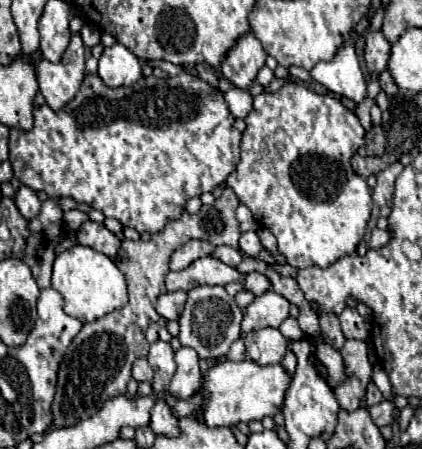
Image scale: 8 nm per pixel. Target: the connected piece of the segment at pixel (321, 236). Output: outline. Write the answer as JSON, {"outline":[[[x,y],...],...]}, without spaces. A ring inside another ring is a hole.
{"outline":[[[286,84],[282,86],[278,92],[264,92],[264,94],[258,94],[254,98],[254,108],[252,112],[246,116],[246,130],[242,132],[242,142],[240,142],[240,162],[238,162],[238,168],[236,172],[232,172],[226,180],[226,184],[236,192],[238,200],[248,206],[256,218],[256,222],[264,228],[268,228],[276,240],[278,240],[278,248],[280,252],[286,256],[286,262],[294,268],[310,268],[310,266],[330,266],[332,262],[336,262],[338,258],[342,258],[344,254],[354,254],[356,252],[356,246],[358,242],[364,238],[364,232],[366,232],[366,224],[368,224],[368,218],[370,218],[370,210],[372,210],[372,196],[370,196],[370,188],[366,184],[366,180],[362,176],[358,176],[352,168],[350,168],[350,158],[352,154],[360,148],[360,144],[364,144],[364,128],[360,126],[356,114],[352,114],[348,108],[342,106],[342,102],[338,102],[336,98],[332,96],[320,96],[312,90],[308,90],[306,86],[302,84]]]}

